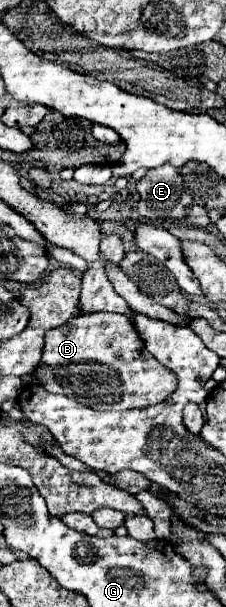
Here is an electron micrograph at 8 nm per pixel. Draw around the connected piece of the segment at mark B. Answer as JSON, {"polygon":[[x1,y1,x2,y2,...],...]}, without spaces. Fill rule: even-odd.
{"polygon":[[87,313,69,319,57,329,47,331,43,361,37,367,37,377,43,379,43,387,49,393,67,395,95,411,113,411,113,409,141,409,163,403,177,389,177,375,163,367,149,351,135,331,131,319,119,313]]}

